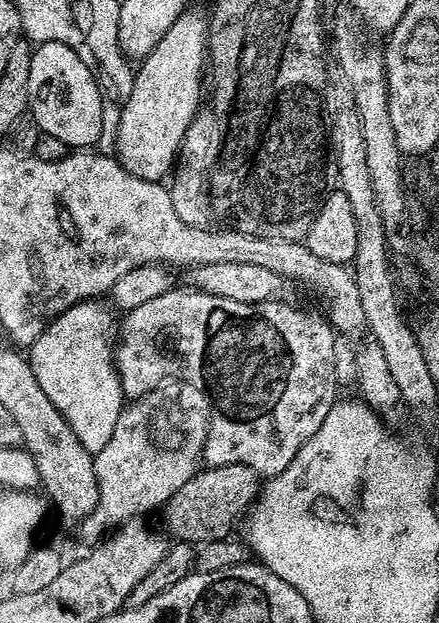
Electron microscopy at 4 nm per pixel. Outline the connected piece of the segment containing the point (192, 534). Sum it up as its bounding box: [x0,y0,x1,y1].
[163,464,261,546]

